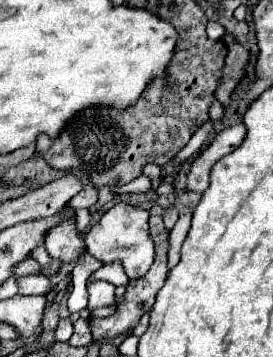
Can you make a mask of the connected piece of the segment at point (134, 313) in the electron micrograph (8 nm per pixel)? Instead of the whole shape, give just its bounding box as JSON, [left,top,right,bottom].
[90,216,168,338]

